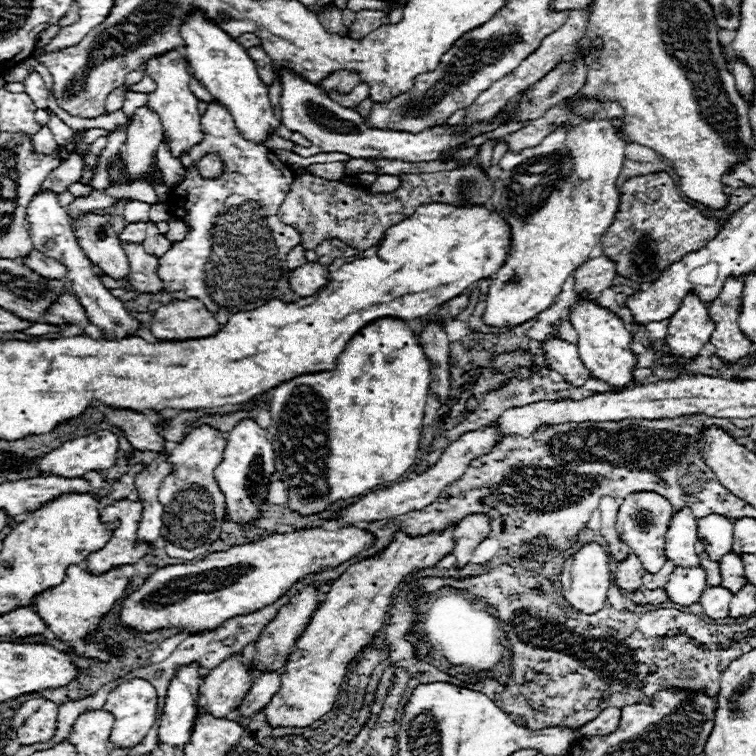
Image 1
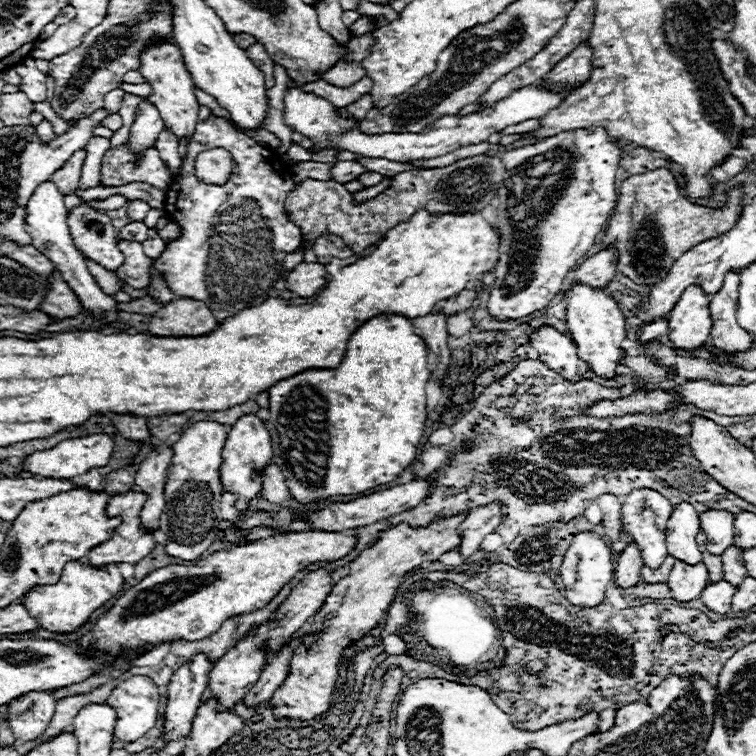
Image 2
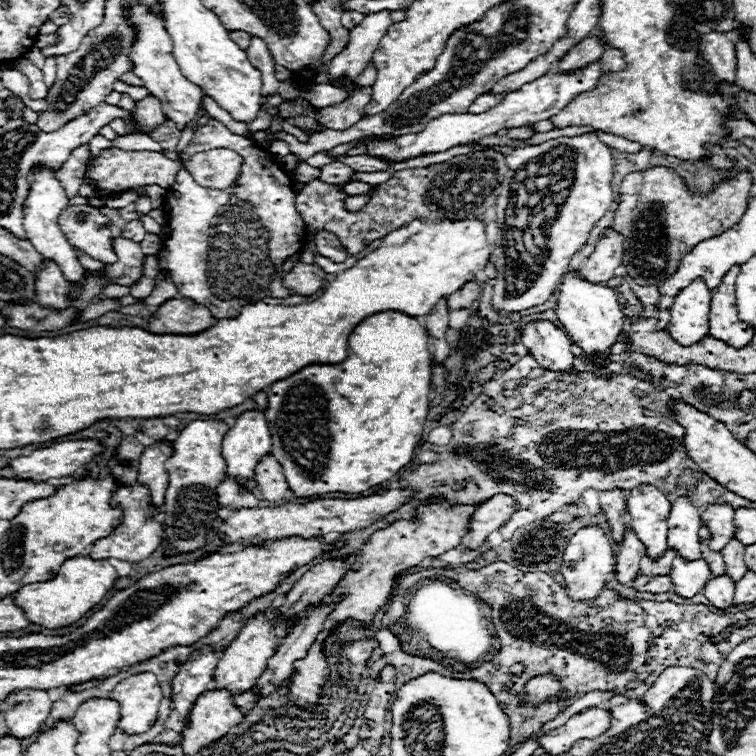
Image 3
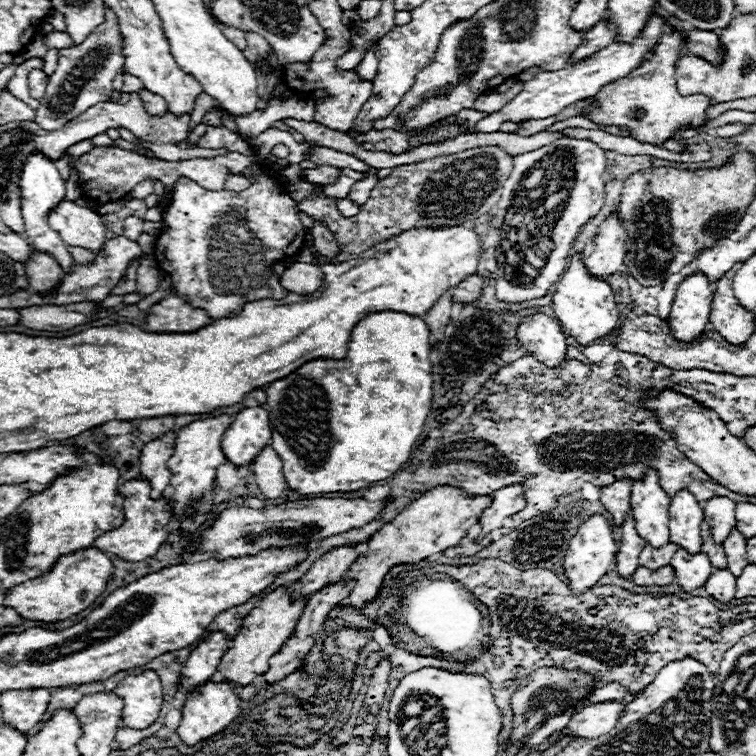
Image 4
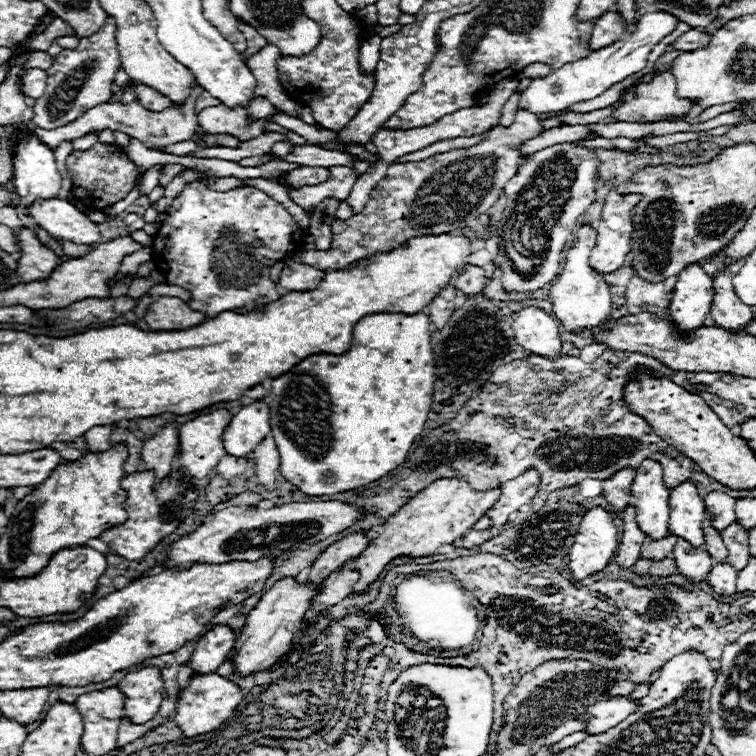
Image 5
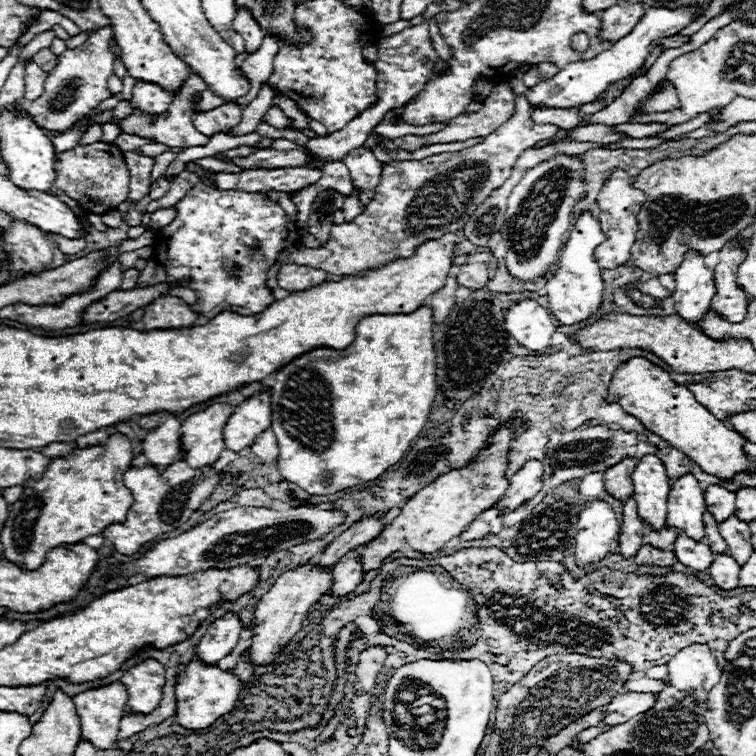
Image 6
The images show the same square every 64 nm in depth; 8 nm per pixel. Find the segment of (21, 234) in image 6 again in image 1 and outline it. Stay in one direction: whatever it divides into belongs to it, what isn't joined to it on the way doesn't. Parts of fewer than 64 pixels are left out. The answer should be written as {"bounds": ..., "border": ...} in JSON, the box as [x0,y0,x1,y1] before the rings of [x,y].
{"bounds":[44,292,88,334],"border":[[[64,292],[58,298],[58,302],[46,312],[44,322],[50,324],[50,326],[64,326],[64,324],[66,326],[76,326],[76,328],[82,330],[82,334],[84,334],[84,330],[88,326],[86,312],[82,310],[80,302],[74,296],[70,296],[68,292]]]}

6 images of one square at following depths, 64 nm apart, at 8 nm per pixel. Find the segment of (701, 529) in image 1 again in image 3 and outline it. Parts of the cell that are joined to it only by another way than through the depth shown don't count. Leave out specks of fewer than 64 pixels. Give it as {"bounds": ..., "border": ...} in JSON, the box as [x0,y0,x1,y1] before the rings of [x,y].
{"bounds":[702,504,734,552],"border":[[[708,504],[702,510],[702,524],[710,530],[710,548],[716,552],[734,538],[734,510],[728,504]]]}

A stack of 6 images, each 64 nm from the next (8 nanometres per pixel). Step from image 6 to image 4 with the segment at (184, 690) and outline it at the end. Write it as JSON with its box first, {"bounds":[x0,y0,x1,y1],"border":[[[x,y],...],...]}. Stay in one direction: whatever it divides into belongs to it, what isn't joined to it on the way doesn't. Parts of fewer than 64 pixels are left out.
{"bounds":[178,682,242,746],"border":[[[206,682],[204,686],[200,686],[196,692],[192,692],[186,698],[184,708],[182,708],[182,722],[178,728],[178,736],[182,738],[182,742],[186,746],[194,746],[206,738],[212,738],[212,736],[224,732],[240,716],[240,710],[242,710],[240,704],[242,702],[234,694],[234,688],[230,684]]]}

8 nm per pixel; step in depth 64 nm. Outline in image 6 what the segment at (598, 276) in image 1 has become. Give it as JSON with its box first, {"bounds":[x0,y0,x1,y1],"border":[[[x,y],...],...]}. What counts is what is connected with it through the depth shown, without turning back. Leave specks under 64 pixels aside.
{"bounds":[594,170,646,270],"border":[[[616,170],[598,194],[598,206],[600,206],[598,220],[602,224],[602,232],[606,232],[606,240],[604,240],[604,244],[600,244],[594,250],[594,258],[596,258],[598,266],[606,268],[606,270],[614,270],[614,268],[628,262],[630,250],[632,250],[632,244],[634,244],[634,236],[638,232],[636,214],[638,214],[642,202],[646,200],[646,196],[644,196],[642,190],[634,190],[630,180],[632,178],[624,170]]]}

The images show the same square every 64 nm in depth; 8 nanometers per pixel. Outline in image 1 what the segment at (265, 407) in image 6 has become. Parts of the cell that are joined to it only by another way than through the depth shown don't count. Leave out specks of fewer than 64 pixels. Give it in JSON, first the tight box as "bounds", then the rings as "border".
{"bounds":[214,420,274,524],"border":[[[240,420],[230,432],[224,448],[222,464],[214,470],[218,488],[226,498],[226,514],[234,524],[252,524],[262,518],[262,504],[266,504],[266,486],[274,474],[274,448],[264,430],[254,420]]]}

